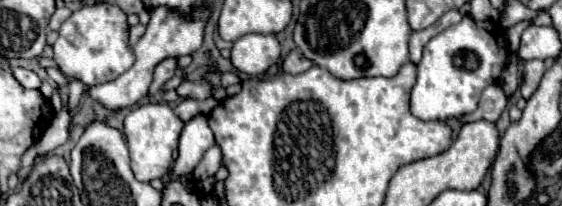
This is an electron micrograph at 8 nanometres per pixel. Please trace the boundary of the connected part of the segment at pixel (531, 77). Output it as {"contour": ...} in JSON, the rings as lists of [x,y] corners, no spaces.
{"contour":[[[532,60],[524,64],[524,74],[522,74],[522,84],[520,84],[520,92],[524,100],[528,100],[536,92],[544,72],[546,72],[546,66],[542,60]]]}

